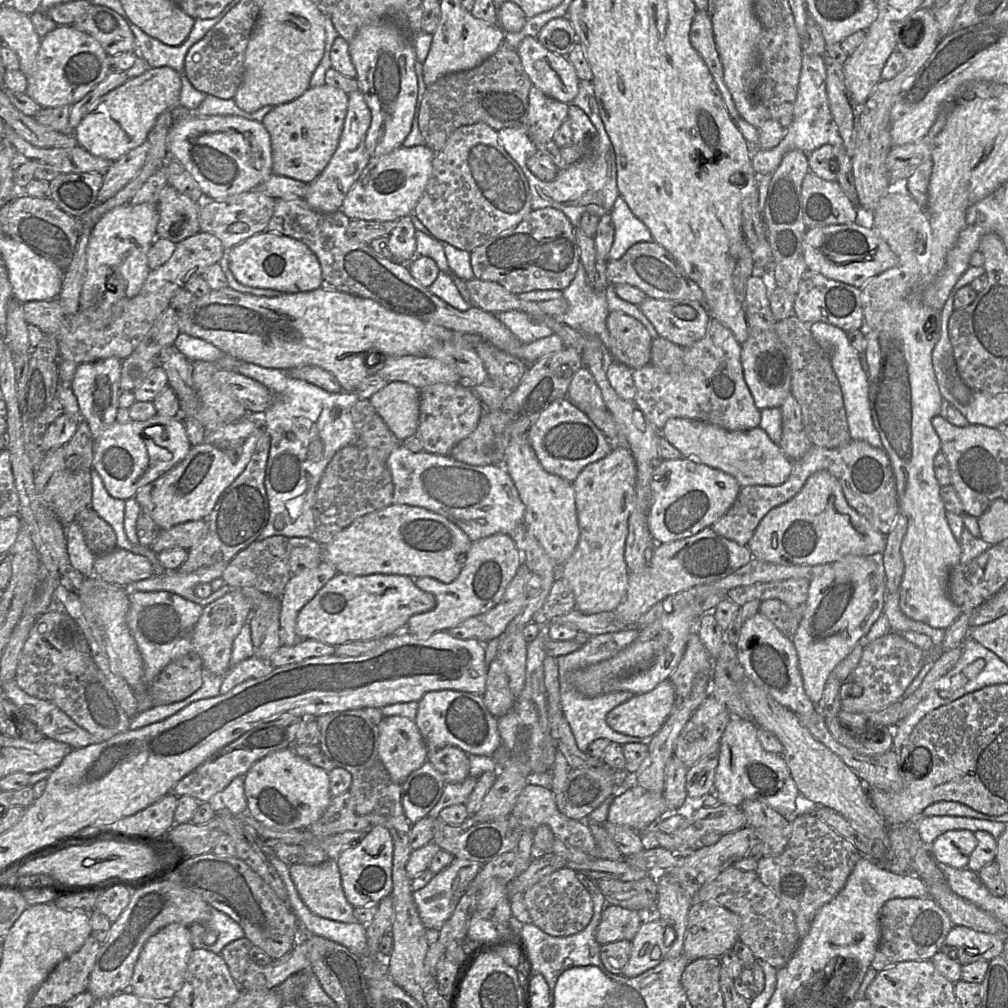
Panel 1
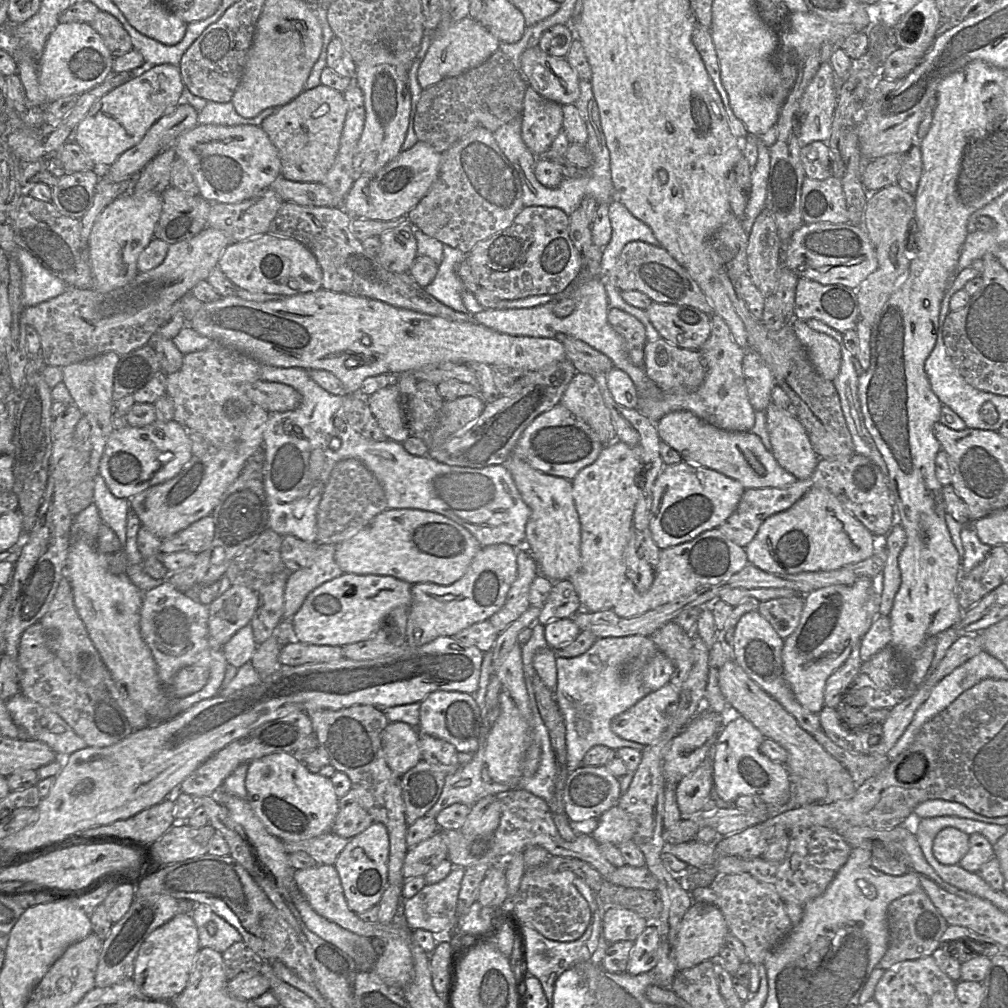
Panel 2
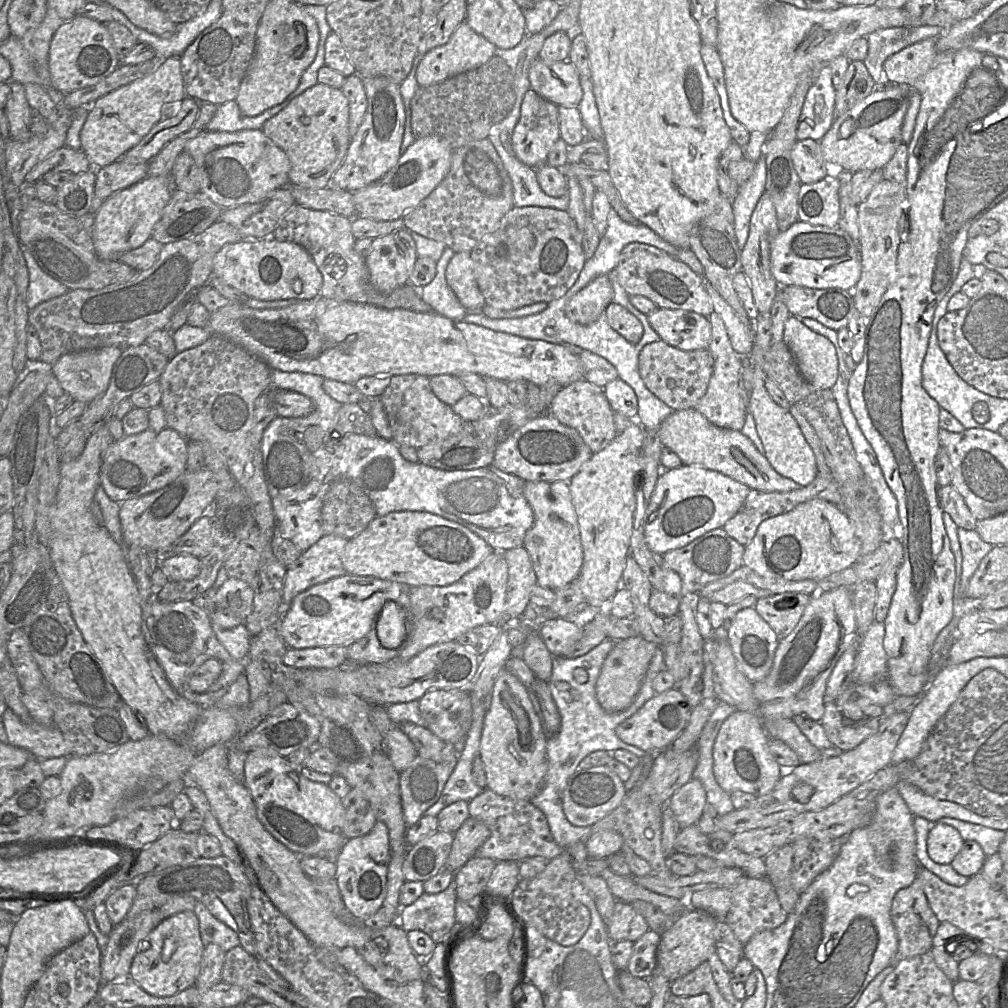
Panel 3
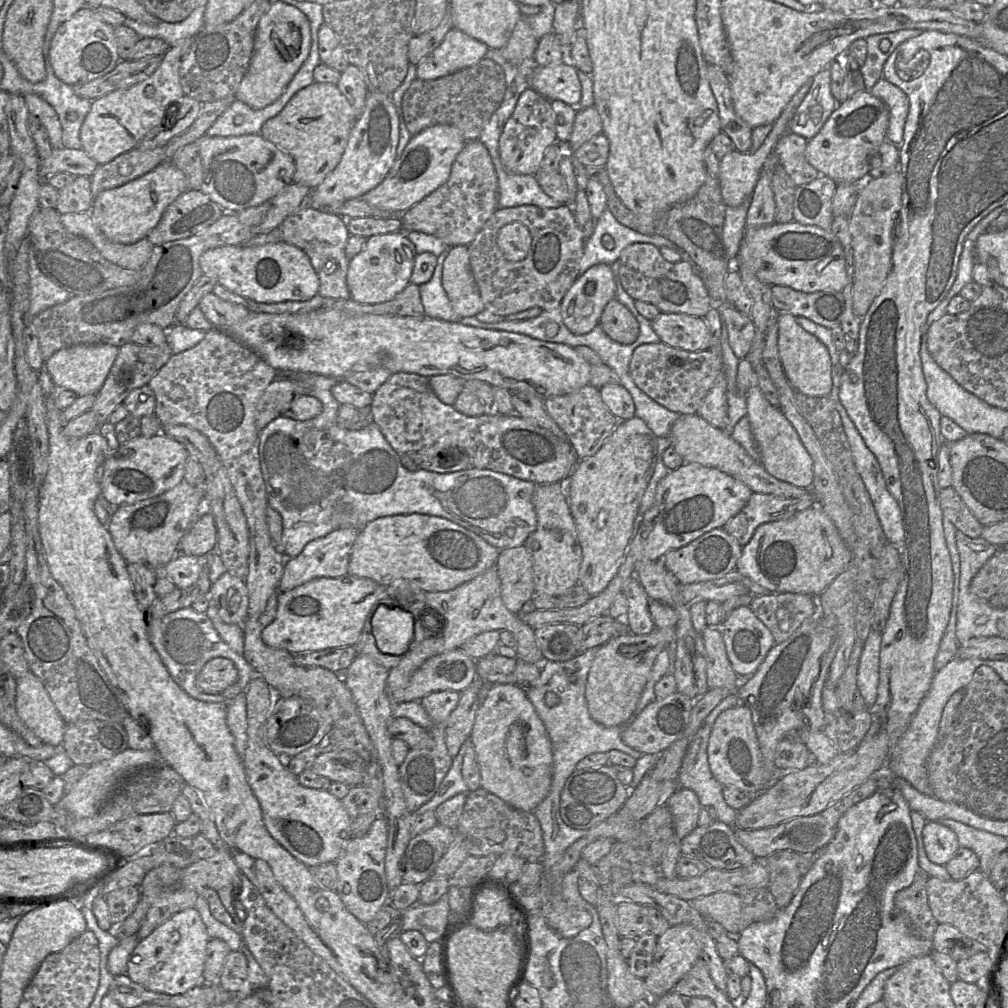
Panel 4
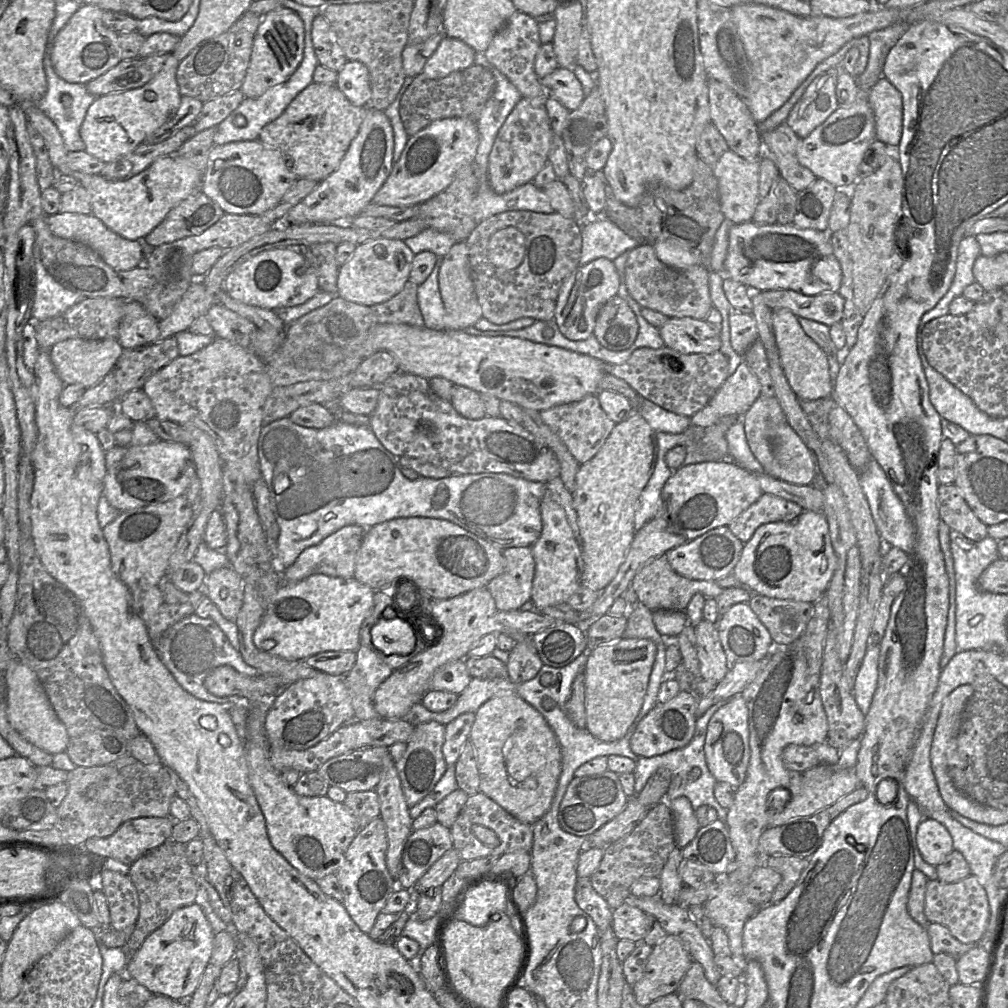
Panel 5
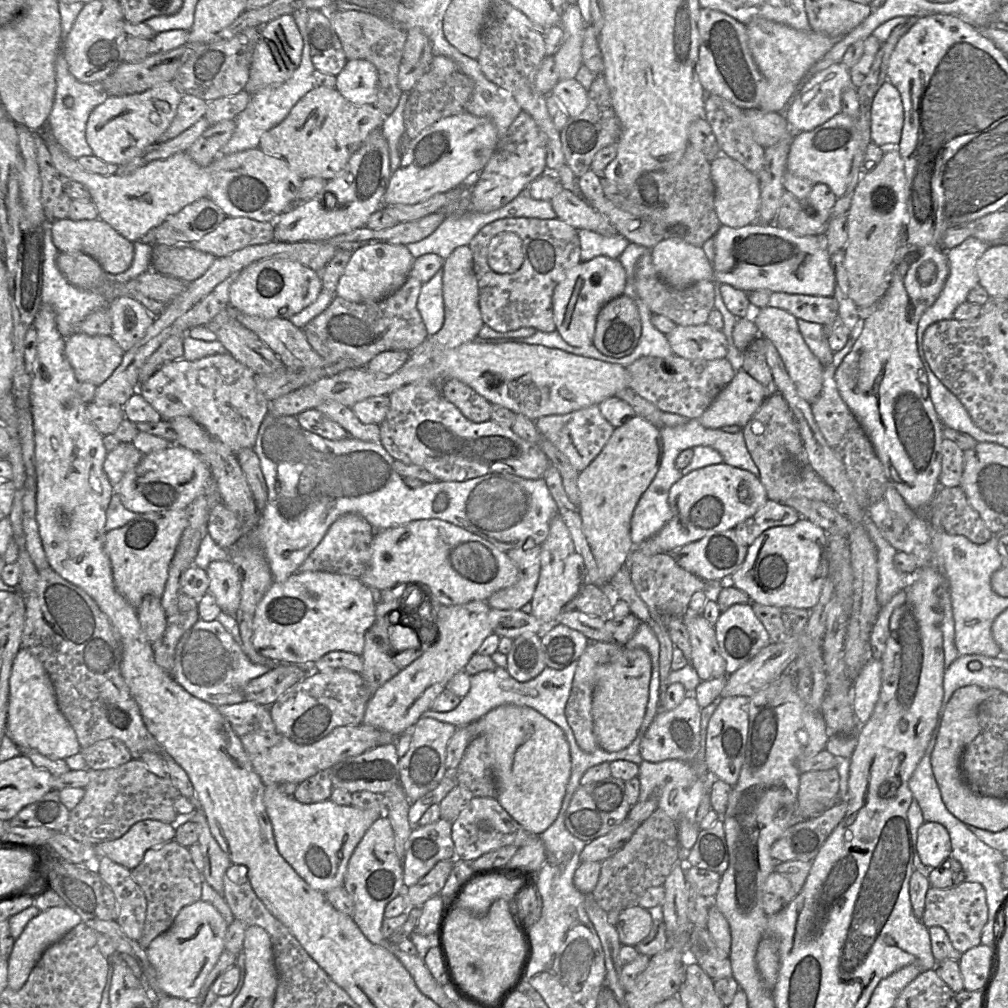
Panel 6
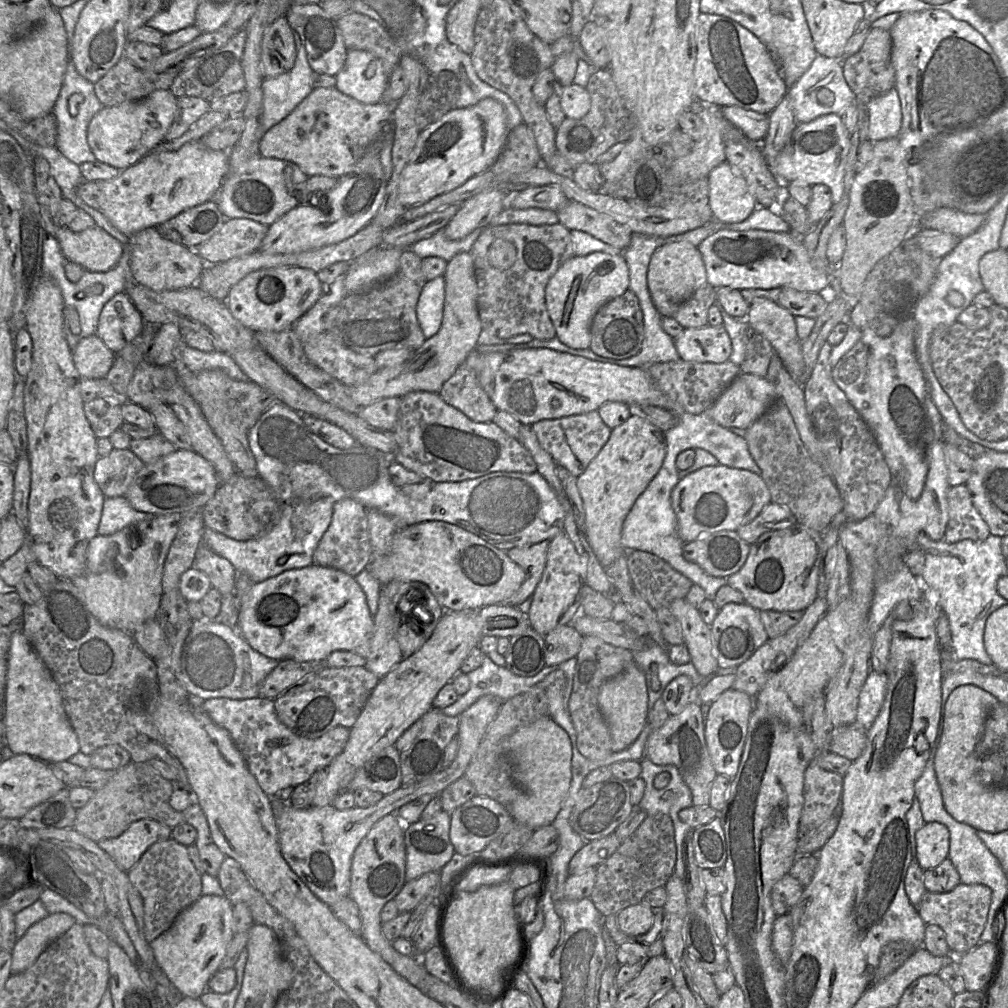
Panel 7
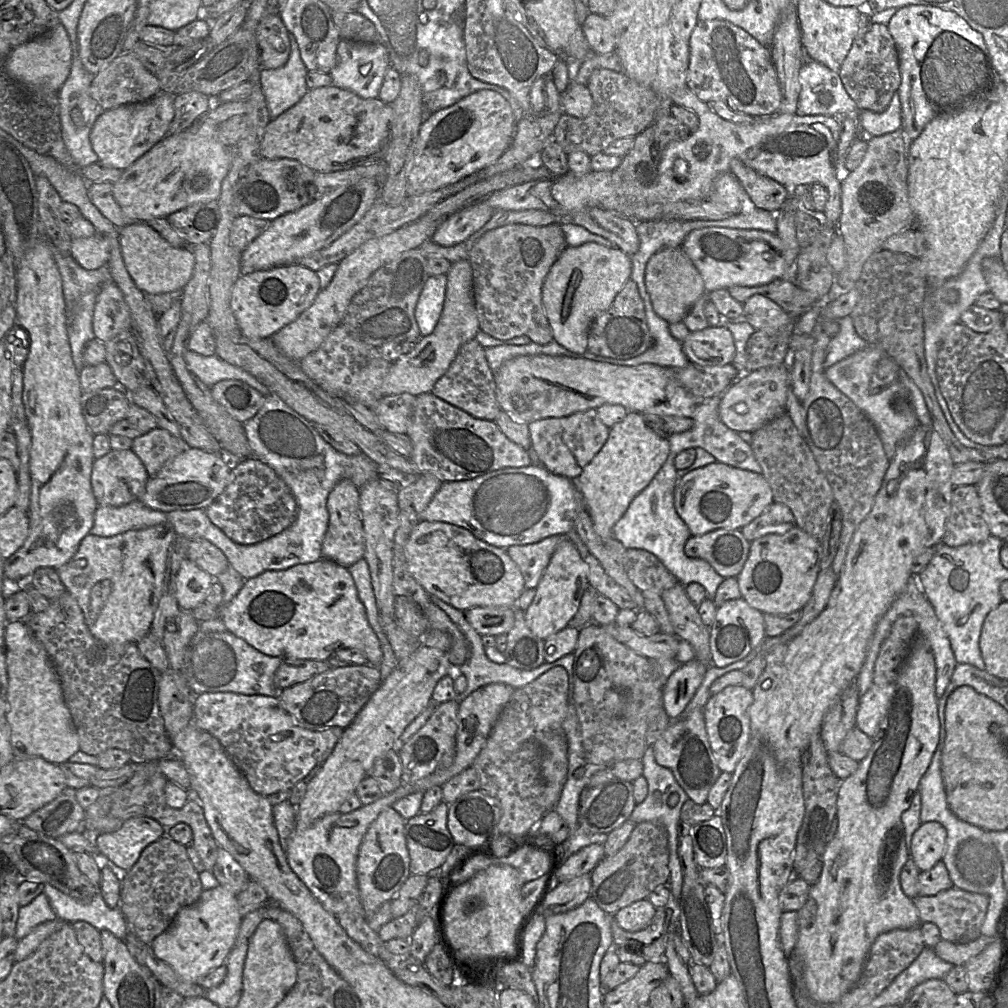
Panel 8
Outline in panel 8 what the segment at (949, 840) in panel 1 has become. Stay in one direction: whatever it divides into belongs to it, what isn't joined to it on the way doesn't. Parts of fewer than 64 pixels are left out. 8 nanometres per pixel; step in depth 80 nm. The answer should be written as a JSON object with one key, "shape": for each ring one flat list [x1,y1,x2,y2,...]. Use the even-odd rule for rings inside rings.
{"shape":[[939,822,921,823,912,836,910,858,920,871,930,870,941,861,946,849,947,831]]}

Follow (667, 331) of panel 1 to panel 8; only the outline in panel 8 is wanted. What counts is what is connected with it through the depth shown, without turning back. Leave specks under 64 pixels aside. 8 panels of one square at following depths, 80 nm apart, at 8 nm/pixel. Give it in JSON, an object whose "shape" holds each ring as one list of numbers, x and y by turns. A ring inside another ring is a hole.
{"shape":[[724,326,690,332,682,348,690,363,703,366,732,363,736,353,733,335]]}

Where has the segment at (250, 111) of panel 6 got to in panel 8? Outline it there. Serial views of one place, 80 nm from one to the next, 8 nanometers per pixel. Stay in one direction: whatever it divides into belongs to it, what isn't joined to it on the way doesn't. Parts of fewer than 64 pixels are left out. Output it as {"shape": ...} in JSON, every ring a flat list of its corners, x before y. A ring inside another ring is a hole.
{"shape":[[291,33,289,40,291,52,287,63,281,68,260,70,260,82,271,120,296,105,308,91,308,69]]}

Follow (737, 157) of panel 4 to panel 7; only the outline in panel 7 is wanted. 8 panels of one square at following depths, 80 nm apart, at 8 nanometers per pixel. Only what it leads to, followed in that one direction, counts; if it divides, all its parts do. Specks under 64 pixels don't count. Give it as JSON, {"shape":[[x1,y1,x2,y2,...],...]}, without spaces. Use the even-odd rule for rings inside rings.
{"shape":[[728,162,712,169,708,180,709,205,714,219,719,222,742,222,758,207,746,181,734,173]]}

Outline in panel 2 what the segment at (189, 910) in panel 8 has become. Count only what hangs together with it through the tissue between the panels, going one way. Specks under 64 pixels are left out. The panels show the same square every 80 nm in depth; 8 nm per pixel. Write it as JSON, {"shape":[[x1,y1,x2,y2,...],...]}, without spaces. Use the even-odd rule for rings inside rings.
{"shape":[[178,914,146,938,137,954,132,979,149,999,171,1003,186,987,200,949,198,931,192,915]]}

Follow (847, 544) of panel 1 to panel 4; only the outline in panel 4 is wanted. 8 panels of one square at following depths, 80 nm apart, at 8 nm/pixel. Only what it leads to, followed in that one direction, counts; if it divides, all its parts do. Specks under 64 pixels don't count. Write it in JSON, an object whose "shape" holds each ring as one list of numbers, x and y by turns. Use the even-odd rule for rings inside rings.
{"shape":[[813,505,791,518,760,525,750,542,743,546,736,570,771,593,801,593,819,597,853,563,853,553,845,544,832,520,819,505]]}

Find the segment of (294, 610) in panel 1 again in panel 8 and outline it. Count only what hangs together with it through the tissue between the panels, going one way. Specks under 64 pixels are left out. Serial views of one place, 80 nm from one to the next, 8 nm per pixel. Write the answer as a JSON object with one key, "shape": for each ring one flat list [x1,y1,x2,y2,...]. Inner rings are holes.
{"shape":[[350,480,339,481,327,498,327,510,329,521,321,547,322,558,348,569,351,565,364,559,366,547,359,507,359,489]]}

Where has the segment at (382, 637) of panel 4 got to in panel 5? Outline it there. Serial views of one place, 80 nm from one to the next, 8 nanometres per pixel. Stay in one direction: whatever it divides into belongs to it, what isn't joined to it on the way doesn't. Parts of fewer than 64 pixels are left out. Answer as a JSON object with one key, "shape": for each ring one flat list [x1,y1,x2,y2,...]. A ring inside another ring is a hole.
{"shape":[[395,611,400,616,392,619,380,617,371,629,371,639,374,648,383,655,407,655,415,647,415,634,413,630,414,619,400,611]]}

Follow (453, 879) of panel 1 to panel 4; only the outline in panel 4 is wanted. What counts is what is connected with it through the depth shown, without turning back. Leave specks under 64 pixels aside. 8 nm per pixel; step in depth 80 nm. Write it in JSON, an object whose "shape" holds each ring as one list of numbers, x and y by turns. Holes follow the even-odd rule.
{"shape":[[446,894,430,905,422,904,417,900,412,906,401,911,402,932,417,930,423,934,429,944,435,941,441,942,450,923,449,911]]}

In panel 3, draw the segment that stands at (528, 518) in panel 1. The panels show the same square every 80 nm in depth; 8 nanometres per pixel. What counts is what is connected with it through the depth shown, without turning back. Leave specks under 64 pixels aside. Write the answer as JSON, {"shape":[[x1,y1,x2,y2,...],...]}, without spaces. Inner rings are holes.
{"shape":[[526,481,524,496,534,512,534,523,526,532,523,546,530,556,537,584,556,590,574,582,582,567,583,550,568,482]]}

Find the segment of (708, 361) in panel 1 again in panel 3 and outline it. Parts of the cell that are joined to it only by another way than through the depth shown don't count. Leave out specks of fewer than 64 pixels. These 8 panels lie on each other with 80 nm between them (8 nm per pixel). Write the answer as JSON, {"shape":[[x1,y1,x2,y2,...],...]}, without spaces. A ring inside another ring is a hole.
{"shape":[[712,312,708,320,711,324,711,340,708,350,714,357,714,370,705,395,699,400,695,409,710,422,721,427,741,431,748,414,748,390,743,386,744,357,733,349,725,324,721,317]]}

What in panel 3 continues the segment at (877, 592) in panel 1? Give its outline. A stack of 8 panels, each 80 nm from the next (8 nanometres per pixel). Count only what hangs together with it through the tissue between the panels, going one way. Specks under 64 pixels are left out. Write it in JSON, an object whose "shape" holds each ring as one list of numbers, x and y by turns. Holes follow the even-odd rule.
{"shape":[[839,587,810,595,812,599,798,625,789,636,780,640,769,674,764,680,754,683,753,693,759,702,758,714,761,719,792,719,796,715,802,715,815,721,821,721,825,712,825,692,828,679,843,652,855,639,857,623,851,587]]}

